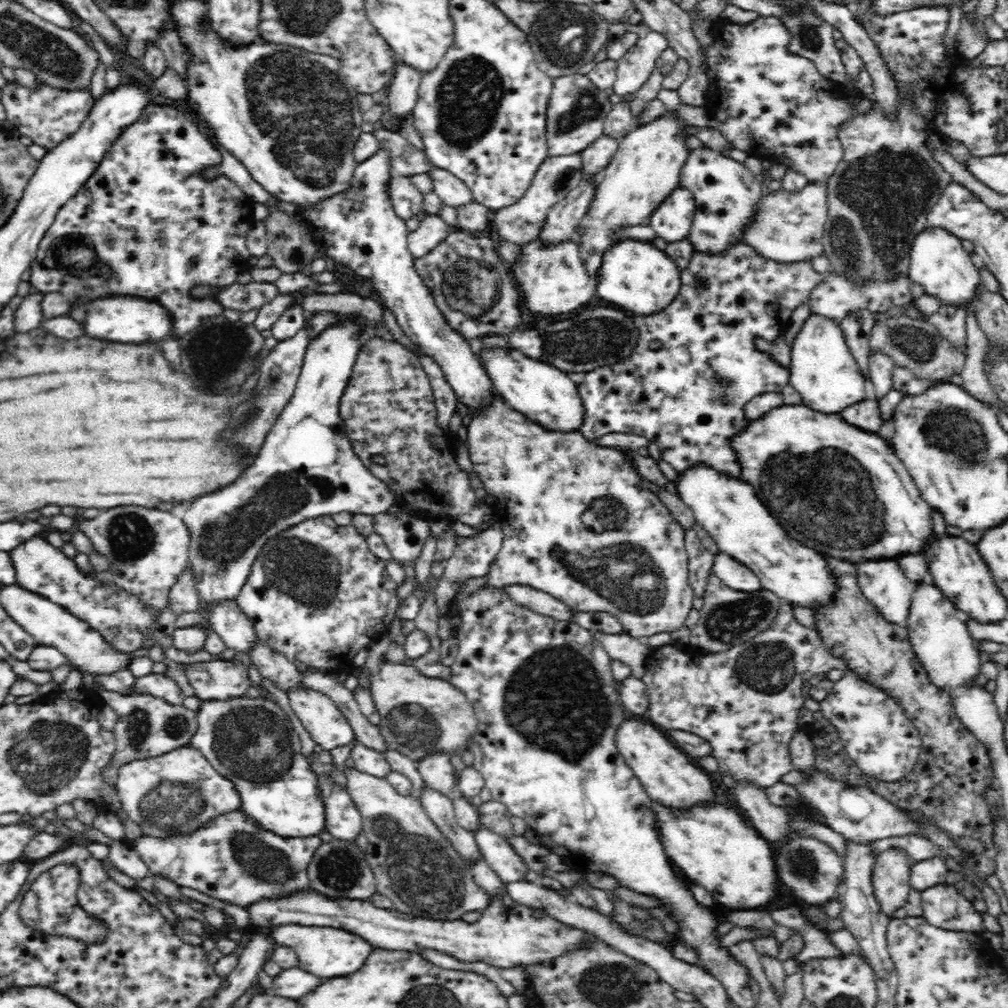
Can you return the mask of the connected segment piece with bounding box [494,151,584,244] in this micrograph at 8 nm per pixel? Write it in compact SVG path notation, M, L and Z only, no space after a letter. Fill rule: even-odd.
M581 151L570 152L570 154L556 154L556 156L547 154L546 158L536 168L525 196L519 202L516 202L516 204L512 204L506 209L496 212L495 228L500 229L500 233L506 239L516 244L530 240L540 233L540 230L543 228L542 222L546 220L550 208L556 202L560 202L578 184L580 178L582 178L583 169L584 162Z

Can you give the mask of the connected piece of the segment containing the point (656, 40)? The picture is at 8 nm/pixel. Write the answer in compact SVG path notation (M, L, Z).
M646 29L636 42L617 60L617 79L614 92L632 96L649 78L656 60L670 46L668 37L660 31Z

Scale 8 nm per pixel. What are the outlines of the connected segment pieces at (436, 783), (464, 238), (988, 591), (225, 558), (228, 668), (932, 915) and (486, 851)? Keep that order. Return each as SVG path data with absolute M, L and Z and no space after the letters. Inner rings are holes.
M434 750L416 761L417 768L428 785L448 793L457 776L447 750Z
M457 228L454 232L447 230L445 237L435 242L432 249L415 258L415 266L421 278L424 279L425 285L429 286L438 308L445 314L450 325L458 330L467 341L477 341L483 336L521 326L522 311L519 293L505 262L495 250L495 241L492 238L480 236L462 228Z
M932 529L926 538L923 538L921 548L932 582L936 583L944 594L954 601L960 611L964 611L970 618L976 618L981 622L1005 618L1006 598L1002 598L1001 590L998 590L988 565L978 552L977 546L968 538L962 535L952 536L946 531L938 534Z
M360 314L338 315L334 321L326 323L309 340L303 364L294 389L292 400L284 406L272 430L268 432L258 458L252 462L250 470L240 478L238 484L208 494L196 500L192 506L182 508L179 513L192 531L189 562L196 569L196 587L198 587L200 612L206 617L201 606L209 600L222 597L234 597L240 585L246 580L250 565L257 557L262 543L278 530L300 522L303 518L319 514L332 515L338 512L369 514L377 516L385 512L398 501L398 493L377 474L364 466L362 460L354 454L350 440L342 430L340 418L340 398L349 385L350 375L362 346L371 335L369 326Z
M208 657L206 663L192 662L186 675L199 699L242 695L252 689L248 667L238 660Z
M938 883L921 891L923 916L936 926L948 930L980 932L982 918L966 896L958 893L954 885Z
M483 826L474 831L474 834L479 852L496 871L502 883L524 879L529 864L505 841L502 834Z

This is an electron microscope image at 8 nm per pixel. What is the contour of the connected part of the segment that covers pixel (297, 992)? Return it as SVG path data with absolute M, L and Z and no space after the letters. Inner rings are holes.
M300 966L285 968L274 977L274 988L265 993L276 993L290 998L304 998L314 992L318 986L324 984L326 978L318 976Z

